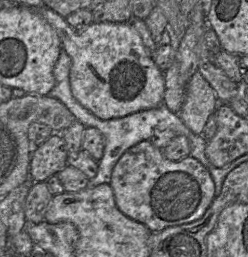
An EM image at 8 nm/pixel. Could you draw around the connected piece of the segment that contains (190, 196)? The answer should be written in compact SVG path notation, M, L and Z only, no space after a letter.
M149 140L134 145L122 155L113 168L110 185L119 210L129 218L144 224L152 233L200 219L216 197L211 174L199 160L190 155L179 161L169 160L163 151Z

